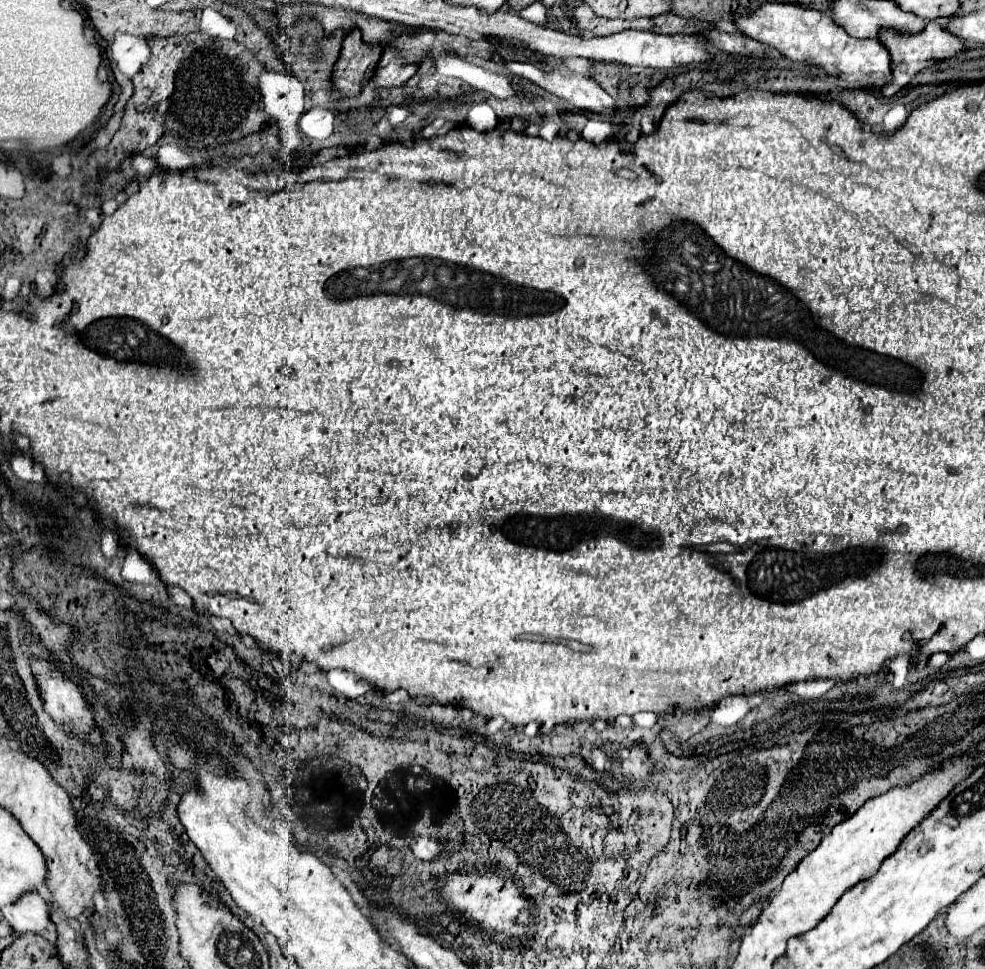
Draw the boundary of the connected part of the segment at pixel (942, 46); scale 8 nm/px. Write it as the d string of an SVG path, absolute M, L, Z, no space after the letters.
M928 22L926 24L926 28L924 28L924 32L920 32L920 36L898 36L896 32L882 32L882 44L890 50L890 54L892 54L892 74L894 74L894 80L892 80L892 84L888 84L888 86L884 86L882 88L882 94L886 96L886 98L890 98L890 96L894 96L898 90L902 90L904 86L908 86L910 82L912 82L912 78L920 72L920 70L924 70L924 68L928 68L928 66L932 66L934 62L938 62L938 60L946 60L946 58L954 58L954 56L958 56L960 52L964 52L966 50L966 44L964 44L964 40L962 38L958 38L958 36L954 36L954 34L950 34L940 22Z

